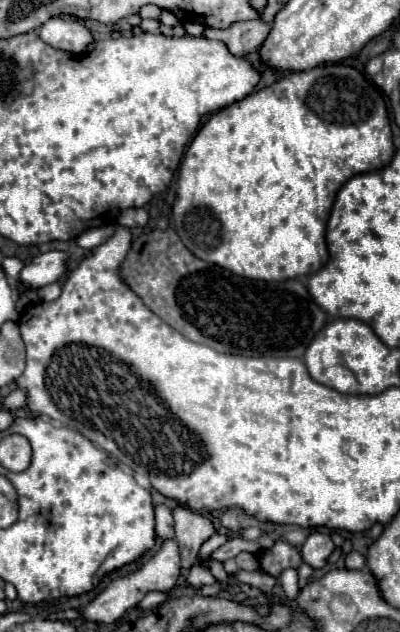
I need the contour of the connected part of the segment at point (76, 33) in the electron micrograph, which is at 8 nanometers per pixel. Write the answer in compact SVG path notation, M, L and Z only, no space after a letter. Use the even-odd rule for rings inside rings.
M61 17L49 19L41 29L39 35L45 43L55 49L81 53L93 41L89 29L77 21L63 21Z

